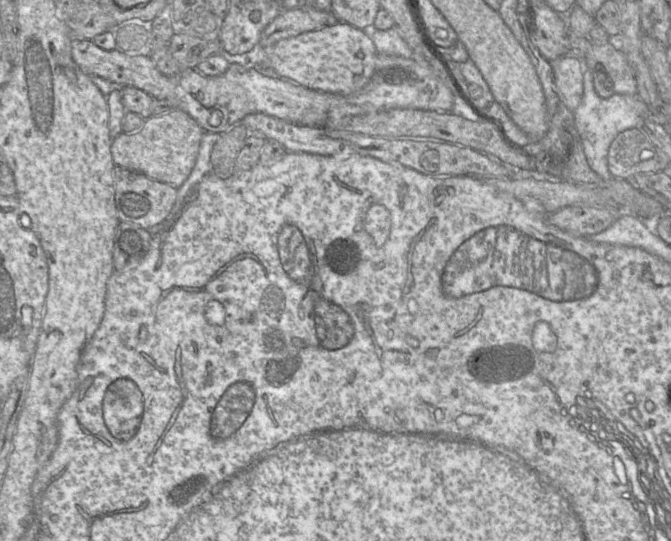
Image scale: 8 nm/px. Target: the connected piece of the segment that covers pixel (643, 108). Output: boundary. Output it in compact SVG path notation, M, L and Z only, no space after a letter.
M582 62L583 72L583 98L580 105L573 112L575 134L580 137L583 151L588 165L601 178L607 180L614 178L608 169L608 150L614 138L621 132L630 128L639 128L643 121L650 116L650 108L635 95L614 94L608 98L600 97L593 85L591 71Z

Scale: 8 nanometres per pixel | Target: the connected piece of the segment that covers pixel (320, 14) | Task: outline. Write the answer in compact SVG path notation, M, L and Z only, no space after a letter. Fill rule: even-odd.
M314 6L289 10L267 25L261 35L259 47L268 47L280 40L318 30L337 22L331 11L322 11Z

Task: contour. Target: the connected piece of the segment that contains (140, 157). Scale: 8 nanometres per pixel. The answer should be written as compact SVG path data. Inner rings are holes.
M174 110L145 119L137 131L118 134L111 144L112 159L117 166L177 189L187 180L195 165L203 133L189 114Z

